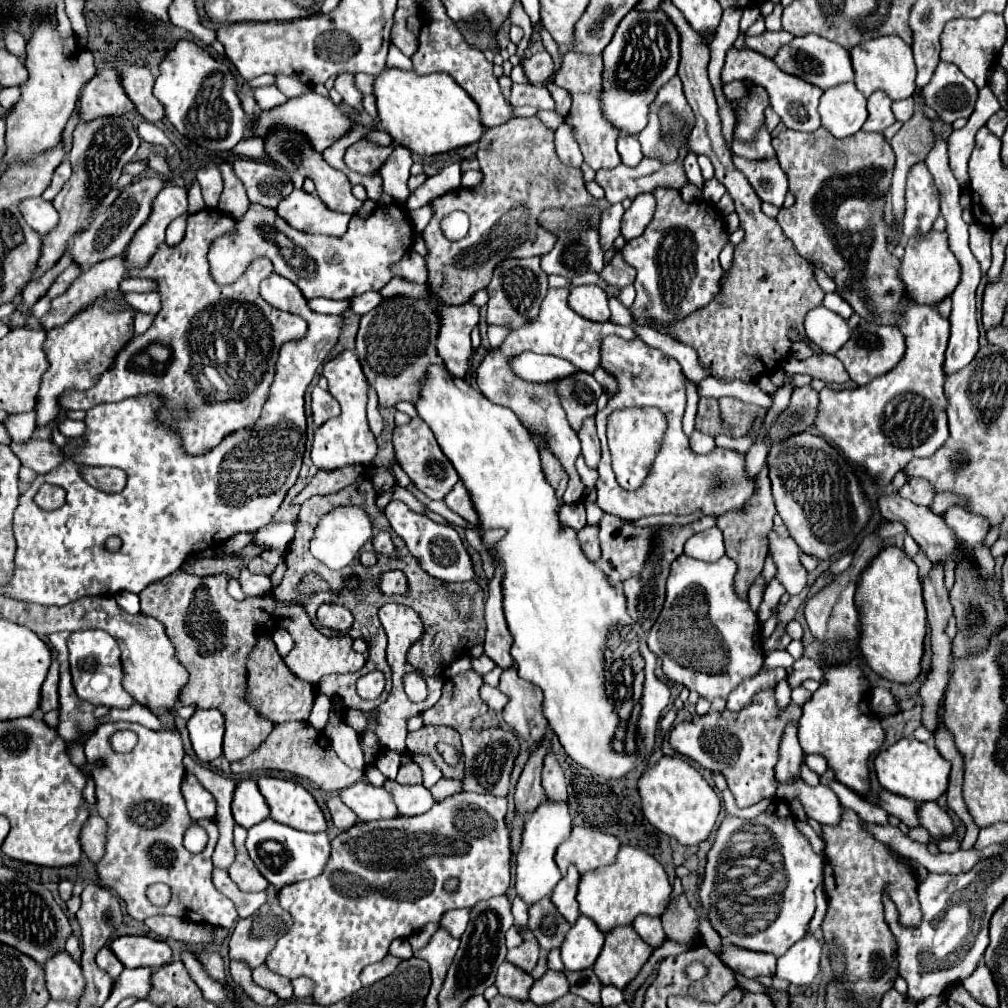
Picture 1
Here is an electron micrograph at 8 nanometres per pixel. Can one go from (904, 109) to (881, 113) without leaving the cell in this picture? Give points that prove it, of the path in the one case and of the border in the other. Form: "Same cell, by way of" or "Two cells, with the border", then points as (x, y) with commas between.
Two cells, with the border (893, 102), (891, 108), (894, 112), (895, 118), (897, 119), (897, 122)

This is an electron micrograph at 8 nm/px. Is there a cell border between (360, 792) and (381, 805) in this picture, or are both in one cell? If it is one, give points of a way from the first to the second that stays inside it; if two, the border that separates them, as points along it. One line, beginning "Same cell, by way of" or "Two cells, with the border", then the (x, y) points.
Same cell, by way of (374, 797)

